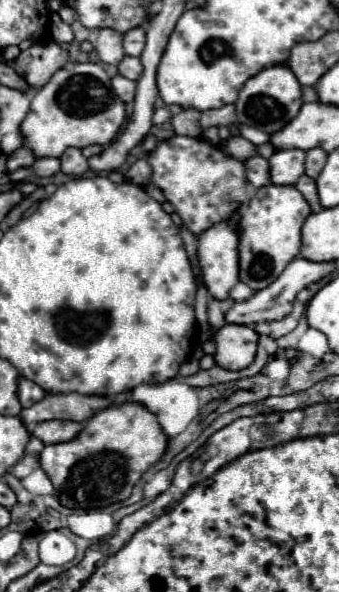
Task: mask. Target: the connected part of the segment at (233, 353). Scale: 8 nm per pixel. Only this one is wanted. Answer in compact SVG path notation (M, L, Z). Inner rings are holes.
M225 325L215 333L215 361L223 369L241 371L249 367L257 355L259 335L247 325Z

